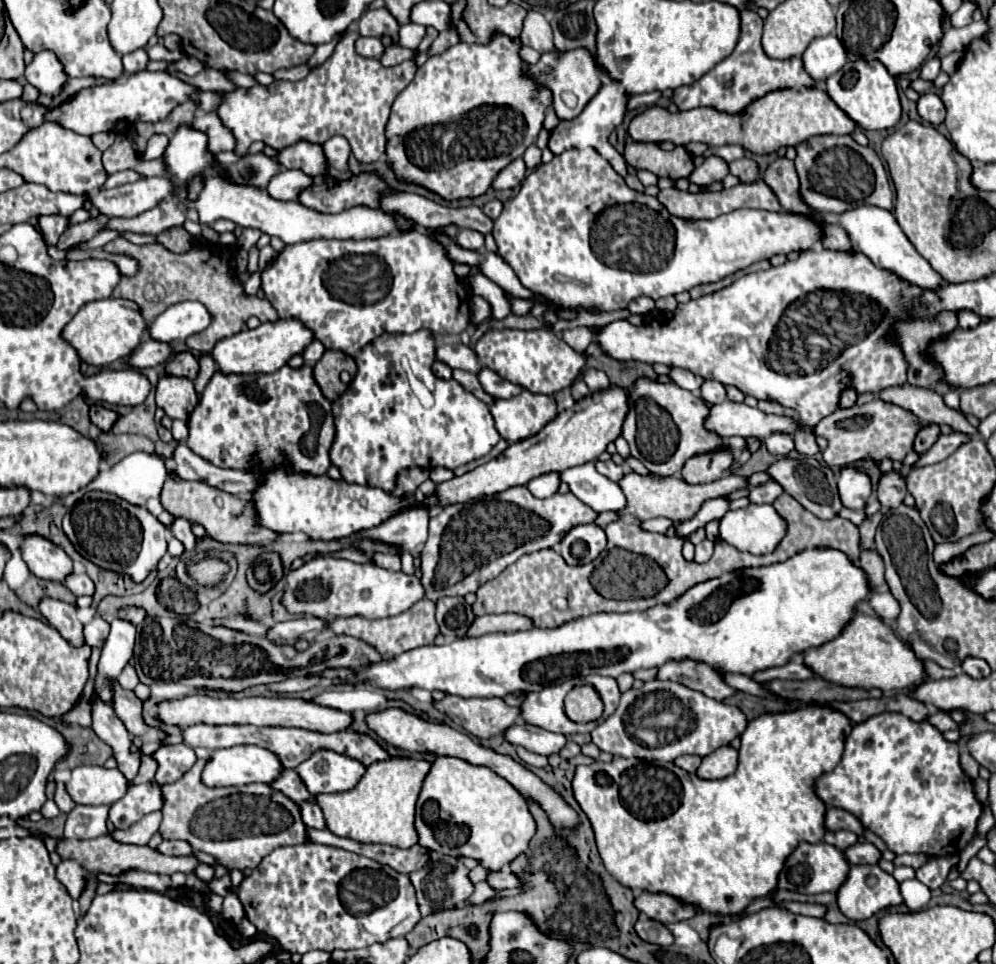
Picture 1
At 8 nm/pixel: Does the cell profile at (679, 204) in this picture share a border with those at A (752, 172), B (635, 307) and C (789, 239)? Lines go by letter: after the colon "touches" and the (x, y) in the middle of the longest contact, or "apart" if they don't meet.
A: touches (750, 183)
B: apart
C: touches (715, 217)

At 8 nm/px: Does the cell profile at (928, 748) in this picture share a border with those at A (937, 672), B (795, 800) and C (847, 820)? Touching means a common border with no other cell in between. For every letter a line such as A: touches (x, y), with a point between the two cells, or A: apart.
A: apart
B: touches (831, 771)
C: touches (850, 813)

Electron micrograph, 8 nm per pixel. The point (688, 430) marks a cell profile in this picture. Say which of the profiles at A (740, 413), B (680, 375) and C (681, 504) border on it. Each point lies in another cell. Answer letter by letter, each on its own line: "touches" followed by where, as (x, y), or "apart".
A: touches (710, 429)
B: touches (682, 387)
C: touches (663, 476)

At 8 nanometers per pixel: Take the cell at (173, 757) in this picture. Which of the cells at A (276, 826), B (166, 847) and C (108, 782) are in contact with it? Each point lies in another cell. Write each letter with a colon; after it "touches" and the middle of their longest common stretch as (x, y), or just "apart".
A: touches (177, 779)
B: apart
C: apart

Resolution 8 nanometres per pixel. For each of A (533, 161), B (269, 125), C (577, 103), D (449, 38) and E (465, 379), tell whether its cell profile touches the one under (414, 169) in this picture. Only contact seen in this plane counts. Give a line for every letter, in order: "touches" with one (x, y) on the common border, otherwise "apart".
A: touches (526, 148)
B: touches (390, 111)
C: touches (539, 84)
D: touches (445, 49)
E: apart

